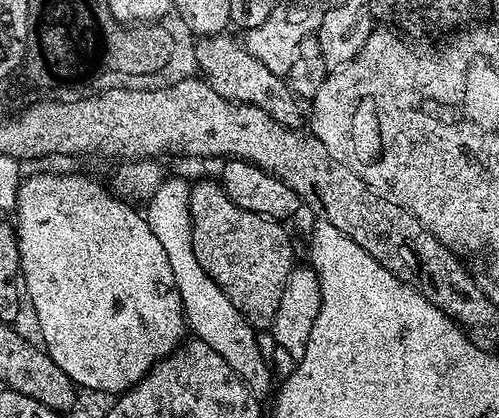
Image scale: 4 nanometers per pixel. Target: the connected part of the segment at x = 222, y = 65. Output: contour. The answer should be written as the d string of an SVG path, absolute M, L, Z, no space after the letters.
M217 35L214 37L201 37L195 42L196 65L199 76L210 88L218 93L226 101L237 103L249 103L261 109L273 118L273 120L285 127L295 126L300 113L292 102L294 93L291 88L284 86L285 78L277 73L271 73L258 59L250 55L239 40L231 41L228 35Z

